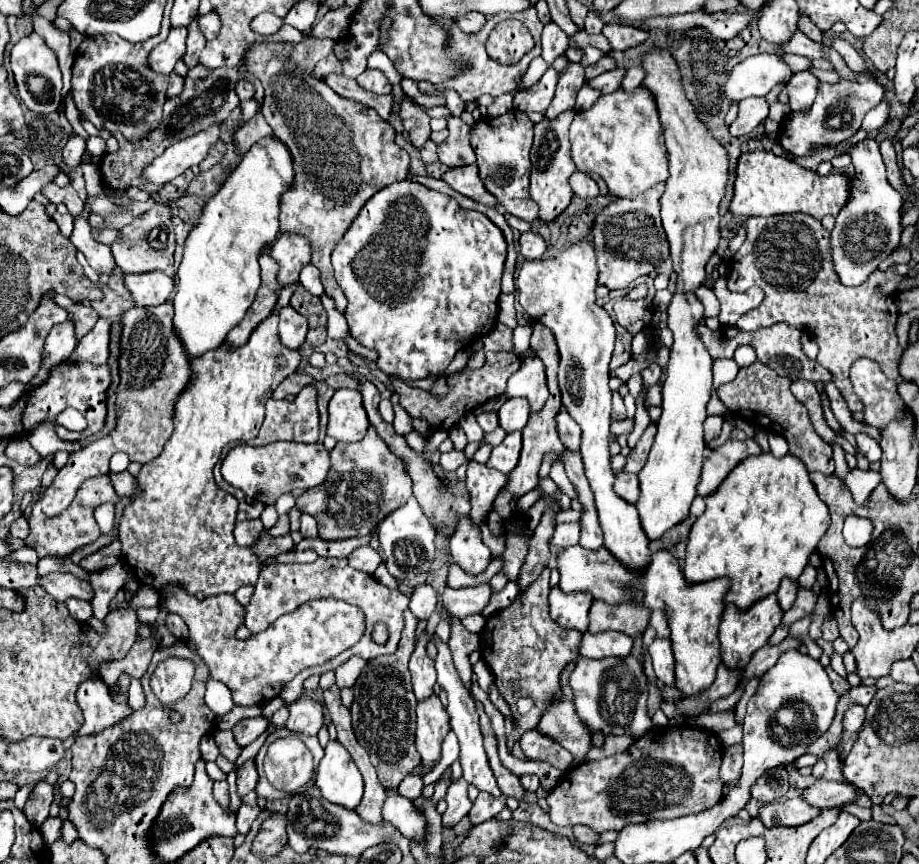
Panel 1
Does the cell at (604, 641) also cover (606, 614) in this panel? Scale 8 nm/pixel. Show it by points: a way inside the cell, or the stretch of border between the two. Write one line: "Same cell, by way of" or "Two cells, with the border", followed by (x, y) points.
Two cells, with the border (588, 631), (592, 633), (617, 631), (626, 634), (627, 636), (630, 636), (633, 639)

